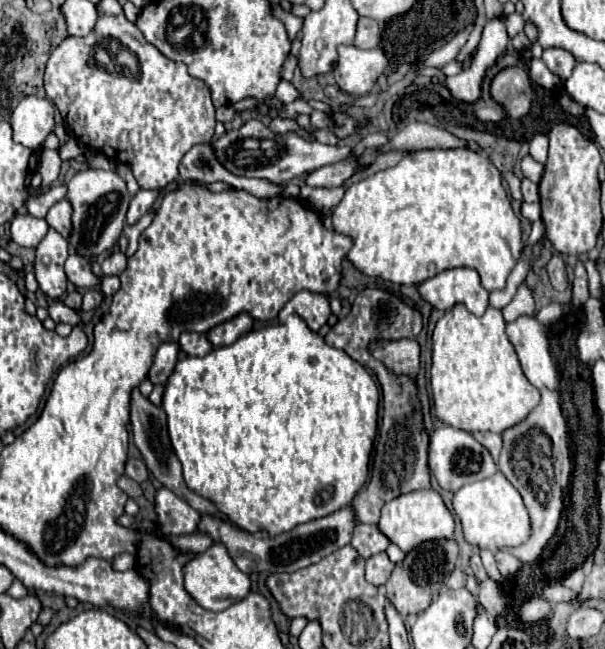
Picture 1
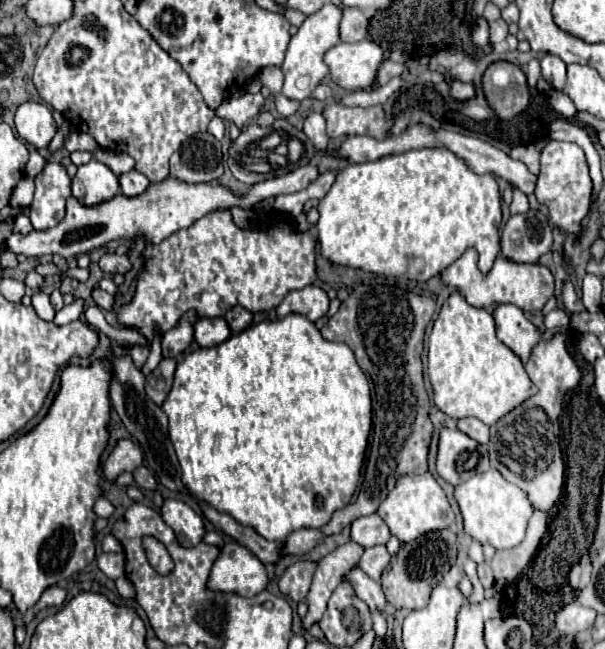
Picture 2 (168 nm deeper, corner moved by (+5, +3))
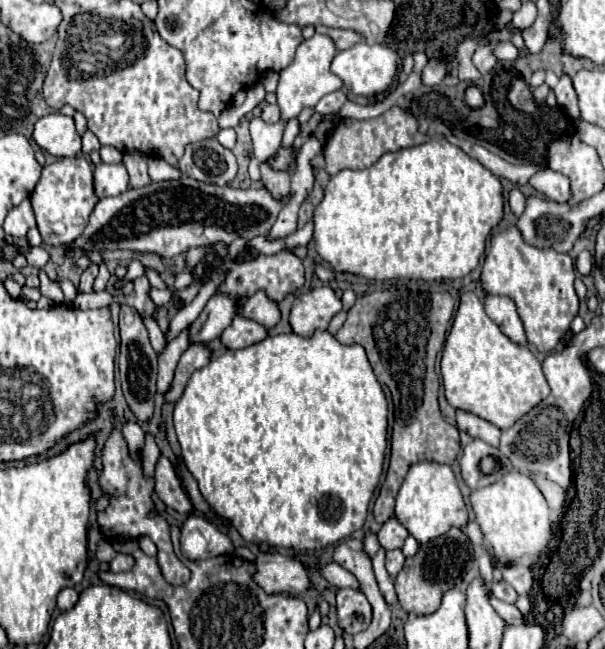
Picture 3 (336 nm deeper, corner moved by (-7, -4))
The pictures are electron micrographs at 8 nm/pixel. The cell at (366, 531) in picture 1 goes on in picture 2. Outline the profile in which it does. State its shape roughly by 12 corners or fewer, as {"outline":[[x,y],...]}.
{"outline":[[374,513],[352,523],[350,539],[366,549],[390,539]]}

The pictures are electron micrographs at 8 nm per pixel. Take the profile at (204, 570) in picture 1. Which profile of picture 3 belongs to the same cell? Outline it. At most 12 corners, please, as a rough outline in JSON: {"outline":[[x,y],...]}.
{"outline":[[260,552],[256,582],[266,592],[302,596],[308,566],[294,554]]}

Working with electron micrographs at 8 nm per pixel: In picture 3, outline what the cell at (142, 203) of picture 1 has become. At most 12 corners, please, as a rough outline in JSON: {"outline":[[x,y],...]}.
{"outline":[[126,152],[122,158],[130,186],[150,184],[148,156]]}

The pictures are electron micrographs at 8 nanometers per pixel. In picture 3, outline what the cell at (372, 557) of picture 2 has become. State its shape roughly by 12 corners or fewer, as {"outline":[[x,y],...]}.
{"outline":[[400,548],[386,552],[386,570],[394,578],[404,566]]}

